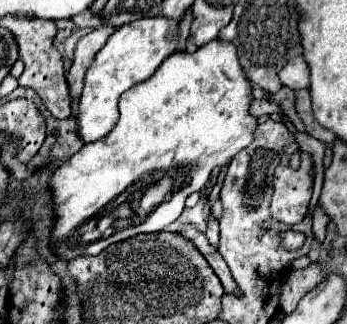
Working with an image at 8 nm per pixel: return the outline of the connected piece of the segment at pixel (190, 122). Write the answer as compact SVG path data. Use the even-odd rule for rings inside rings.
M213 39L195 53L173 53L169 61L159 65L151 79L121 95L119 121L107 137L83 145L79 153L53 171L49 179L55 209L51 245L61 245L51 247L53 253L65 261L81 255L95 257L111 243L139 233L163 231L179 219L185 199L203 189L213 167L229 163L235 153L253 141L257 119L249 115L249 103L251 83L241 71L235 45ZM155 169L161 169L161 173L173 179L175 191L169 195L169 201L163 201L147 215L145 223L133 227L133 231L117 231L87 245L67 245L67 239L85 221L95 217L113 197L121 195L129 185Z

